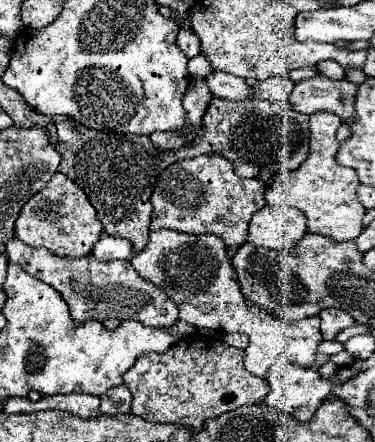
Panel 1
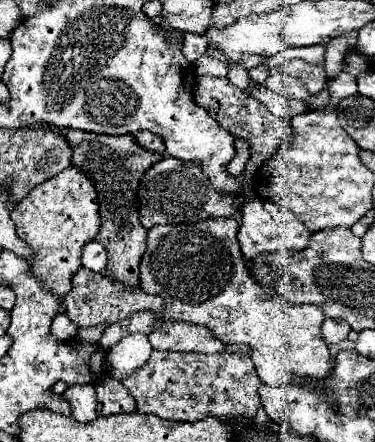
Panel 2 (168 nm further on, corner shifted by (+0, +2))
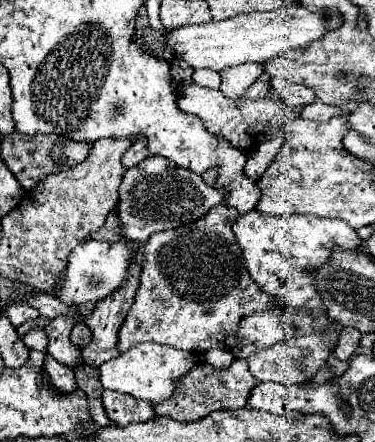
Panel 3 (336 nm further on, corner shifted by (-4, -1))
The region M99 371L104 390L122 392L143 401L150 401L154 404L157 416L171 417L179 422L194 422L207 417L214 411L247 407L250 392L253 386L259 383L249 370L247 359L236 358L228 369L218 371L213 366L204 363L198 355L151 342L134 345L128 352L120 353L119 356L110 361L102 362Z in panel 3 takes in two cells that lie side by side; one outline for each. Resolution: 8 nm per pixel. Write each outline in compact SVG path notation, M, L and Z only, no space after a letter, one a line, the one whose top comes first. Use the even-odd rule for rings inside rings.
M139 343L128 352L120 353L110 361L102 362L99 367L100 381L104 390L122 392L143 401L150 401L152 404L159 404L172 398L180 379L192 371L199 361L201 359L198 355L188 351L159 343Z
M236 358L228 369L218 371L202 360L195 365L192 371L180 379L172 398L159 404L154 404L157 416L167 416L179 422L194 422L207 417L210 413L227 409L242 409L247 407L247 401L253 386L259 381L249 370L247 359Z

